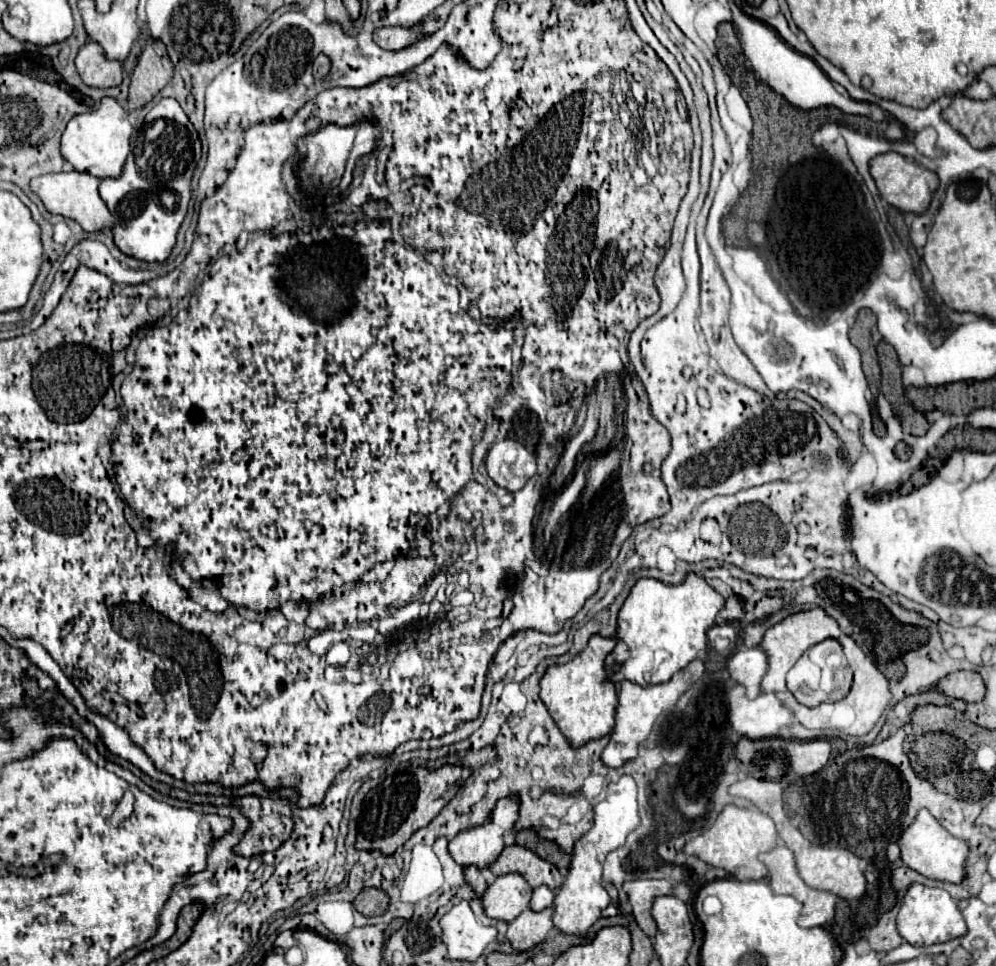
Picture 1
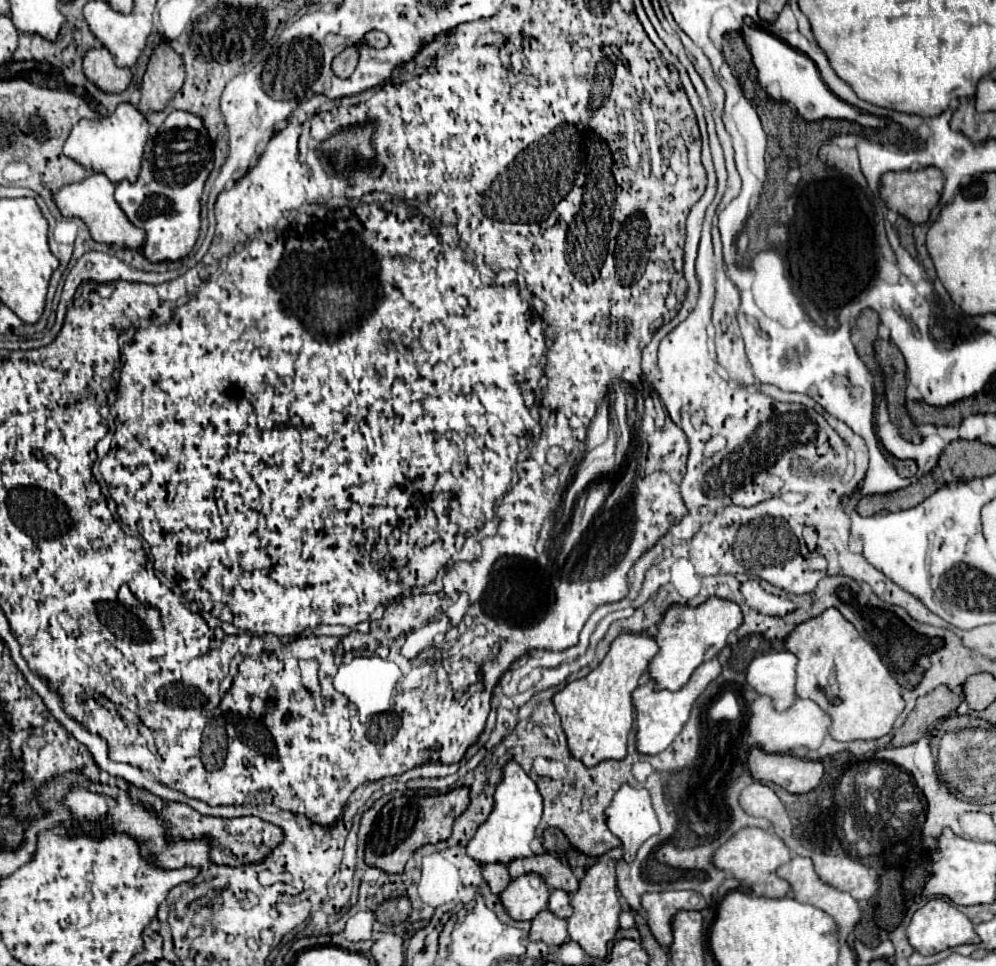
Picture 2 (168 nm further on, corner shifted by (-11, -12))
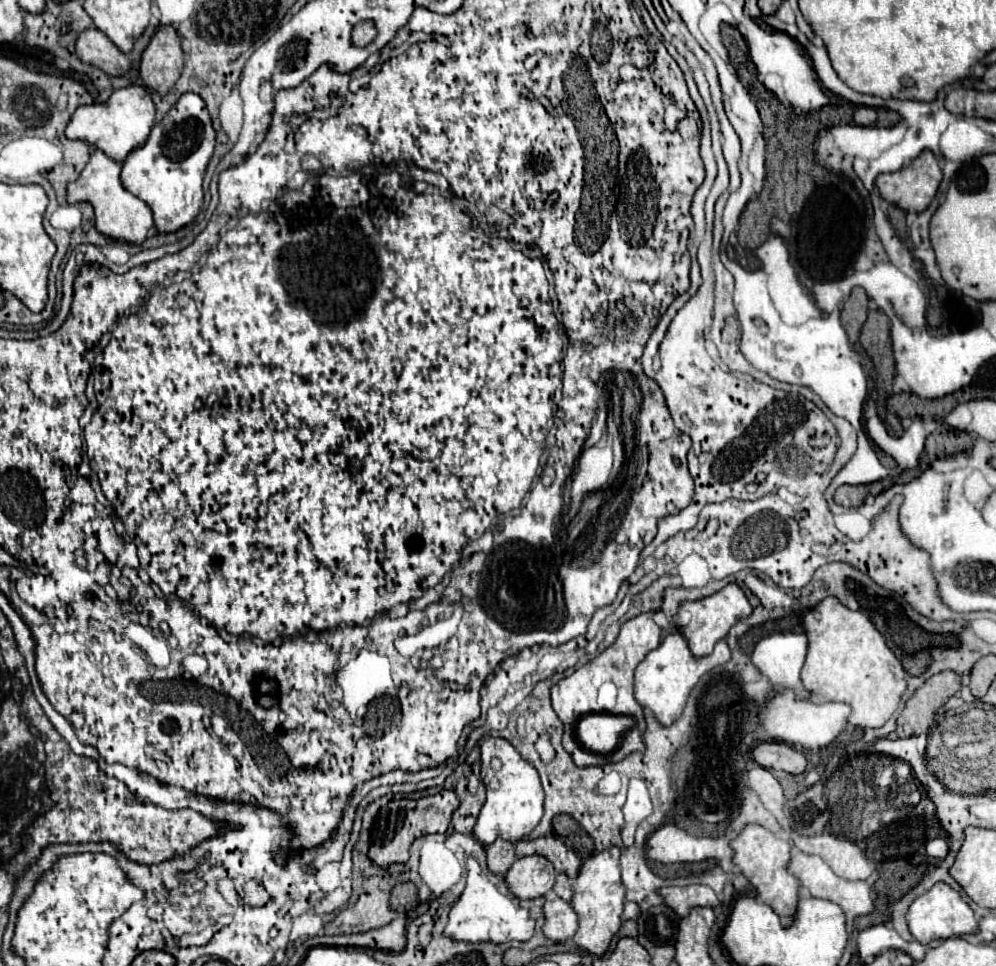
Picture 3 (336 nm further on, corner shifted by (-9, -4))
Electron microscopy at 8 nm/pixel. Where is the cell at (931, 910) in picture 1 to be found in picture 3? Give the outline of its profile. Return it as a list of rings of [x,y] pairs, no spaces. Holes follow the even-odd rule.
[[[936,883],[930,891],[920,895],[912,905],[906,915],[906,923],[910,927],[910,933],[916,937],[918,943],[928,945],[934,939],[948,939],[948,937],[958,937],[964,933],[976,933],[978,923],[974,919],[974,911],[968,907],[969,900],[964,901],[958,891],[948,887],[946,883]]]

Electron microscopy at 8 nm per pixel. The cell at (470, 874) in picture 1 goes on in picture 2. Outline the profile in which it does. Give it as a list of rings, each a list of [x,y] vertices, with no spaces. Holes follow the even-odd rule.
[[[504,863],[482,865],[482,875],[488,881],[492,893],[496,893],[496,895],[500,895],[508,887],[508,883],[512,881],[510,873],[508,873],[508,865],[504,865]]]

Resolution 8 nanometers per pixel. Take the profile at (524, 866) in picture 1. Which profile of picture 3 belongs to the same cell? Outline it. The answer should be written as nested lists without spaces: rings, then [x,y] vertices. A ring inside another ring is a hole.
[[[540,837],[540,839],[522,839],[516,843],[516,857],[526,855],[542,855],[546,857],[556,873],[566,873],[568,877],[576,877],[580,869],[580,859],[572,849],[566,847],[566,843],[560,837]]]

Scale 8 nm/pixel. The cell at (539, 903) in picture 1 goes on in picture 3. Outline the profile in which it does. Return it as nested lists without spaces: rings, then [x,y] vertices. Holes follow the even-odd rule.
[[[560,873],[560,875],[556,875],[556,885],[554,885],[554,893],[560,897],[560,899],[564,899],[564,901],[570,901],[572,899],[572,889],[570,889],[570,879],[564,875],[564,873]]]

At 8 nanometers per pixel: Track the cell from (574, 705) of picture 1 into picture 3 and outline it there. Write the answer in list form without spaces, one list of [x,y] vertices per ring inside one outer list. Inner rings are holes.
[[[642,613],[634,619],[628,619],[622,629],[620,635],[616,637],[616,641],[604,649],[596,659],[588,661],[586,665],[582,665],[580,669],[576,669],[570,677],[558,681],[556,685],[552,685],[550,695],[552,695],[552,707],[556,711],[556,715],[560,717],[560,721],[564,723],[564,749],[572,755],[574,763],[578,767],[588,767],[588,765],[604,765],[604,763],[616,763],[620,759],[624,759],[626,755],[630,755],[632,751],[642,751],[642,731],[644,731],[644,715],[642,715],[642,707],[636,703],[634,693],[632,693],[632,681],[634,681],[634,669],[638,667],[640,661],[644,661],[646,653],[654,651],[660,645],[660,627],[652,621],[652,613]],[[607,712],[612,715],[628,715],[636,719],[634,729],[630,729],[630,733],[626,733],[626,737],[622,737],[622,745],[612,751],[612,753],[590,753],[586,747],[580,745],[580,741],[576,739],[576,723],[590,715],[590,713]]]

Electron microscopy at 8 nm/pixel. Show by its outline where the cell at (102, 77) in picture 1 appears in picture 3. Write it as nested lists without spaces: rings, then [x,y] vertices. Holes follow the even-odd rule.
[[[94,27],[82,31],[78,37],[76,55],[80,61],[94,65],[112,77],[122,77],[130,69],[128,55],[124,55],[102,31]]]

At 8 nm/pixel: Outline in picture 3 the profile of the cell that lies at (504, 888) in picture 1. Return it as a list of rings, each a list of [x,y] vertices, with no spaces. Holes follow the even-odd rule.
[[[530,855],[516,859],[514,865],[504,875],[508,889],[518,899],[544,897],[554,887],[554,867],[540,855]]]

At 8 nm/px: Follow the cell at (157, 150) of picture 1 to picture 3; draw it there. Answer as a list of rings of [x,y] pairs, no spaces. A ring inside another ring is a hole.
[[[184,93],[166,117],[152,127],[148,141],[122,163],[124,189],[150,205],[158,233],[176,233],[198,217],[202,209],[202,179],[214,153],[214,137],[212,119],[202,97]]]

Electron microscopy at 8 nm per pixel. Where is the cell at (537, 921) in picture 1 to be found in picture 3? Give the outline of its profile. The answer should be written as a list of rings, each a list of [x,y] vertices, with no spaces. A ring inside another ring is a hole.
[[[560,897],[548,899],[544,903],[544,917],[546,917],[544,935],[554,943],[570,939],[578,929],[578,917],[574,909]]]

